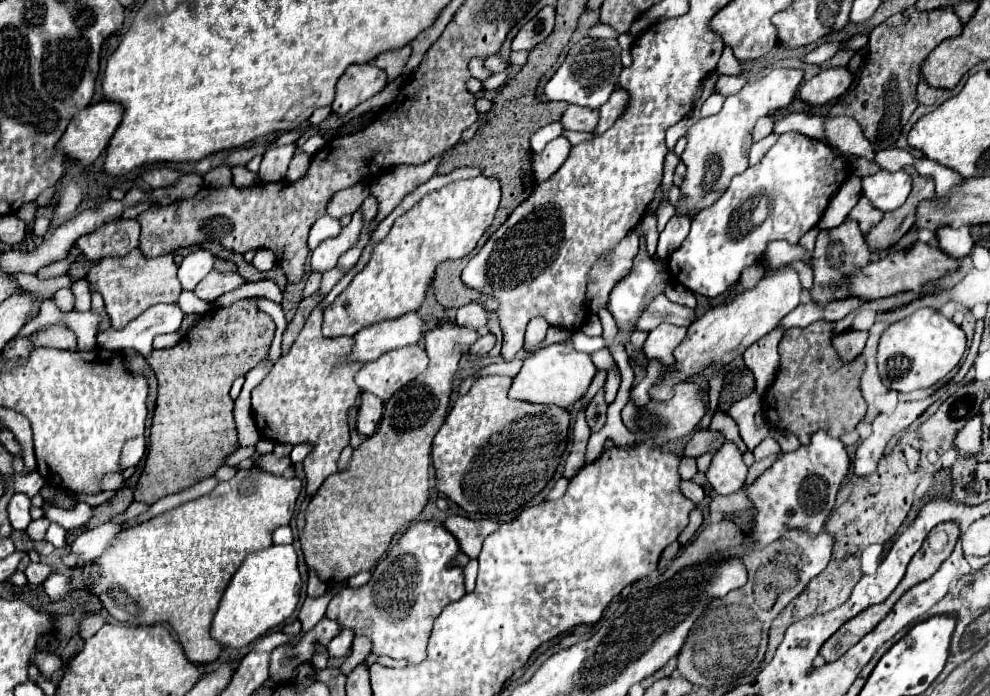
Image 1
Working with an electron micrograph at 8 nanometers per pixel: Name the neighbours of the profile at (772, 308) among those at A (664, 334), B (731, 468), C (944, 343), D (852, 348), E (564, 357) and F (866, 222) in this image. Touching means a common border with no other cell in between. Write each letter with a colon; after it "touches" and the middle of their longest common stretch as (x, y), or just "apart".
A: touches (675, 348)
B: apart
C: apart
D: apart
E: apart
F: apart

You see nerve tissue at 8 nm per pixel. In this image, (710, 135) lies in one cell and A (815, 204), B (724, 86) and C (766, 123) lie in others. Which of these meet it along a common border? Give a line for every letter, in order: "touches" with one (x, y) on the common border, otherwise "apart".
A: touches (721, 194)
B: touches (739, 90)
C: touches (755, 124)

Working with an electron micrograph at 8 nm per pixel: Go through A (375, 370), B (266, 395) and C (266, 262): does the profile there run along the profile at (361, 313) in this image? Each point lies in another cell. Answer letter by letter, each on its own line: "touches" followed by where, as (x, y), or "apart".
A: apart
B: touches (330, 337)
C: apart

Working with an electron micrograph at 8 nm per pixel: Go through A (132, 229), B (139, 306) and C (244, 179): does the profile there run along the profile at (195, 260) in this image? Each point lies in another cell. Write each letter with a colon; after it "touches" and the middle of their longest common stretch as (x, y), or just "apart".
A: apart
B: touches (178, 279)
C: apart

